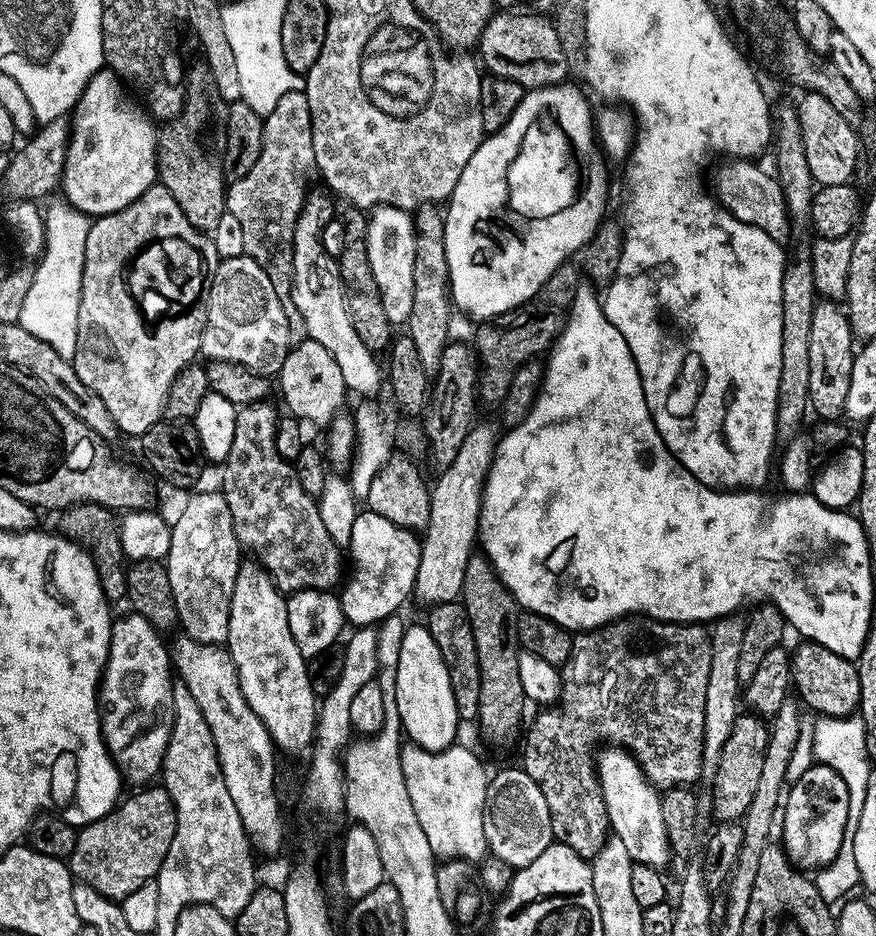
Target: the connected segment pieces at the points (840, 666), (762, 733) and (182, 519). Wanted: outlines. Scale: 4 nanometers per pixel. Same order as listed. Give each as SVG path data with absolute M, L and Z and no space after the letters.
M800 642L791 653L792 684L800 691L799 699L821 717L851 717L860 706L860 670L853 661L826 650L826 646Z
M737 715L734 726L730 730L730 738L724 747L724 757L720 759L718 775L715 777L716 789L712 796L716 799L716 820L743 821L747 808L754 799L754 792L761 780L763 758L766 754L769 725L755 715Z
M223 491L200 492L190 497L172 524L166 567L179 625L192 640L218 645L227 641L230 602L242 563L240 552L242 545L236 537L227 495Z

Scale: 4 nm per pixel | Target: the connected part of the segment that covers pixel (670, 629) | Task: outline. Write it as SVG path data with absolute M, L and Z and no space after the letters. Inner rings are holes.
M633 614L631 616L623 616L620 620L614 620L611 624L604 624L600 628L593 628L591 632L582 632L572 637L572 657L568 660L568 663L563 665L562 668L562 691L558 701L558 706L549 707L547 710L542 710L536 721L532 724L532 729L528 732L528 737L524 740L524 761L522 761L522 767L526 774L530 774L530 778L534 778L534 782L538 782L538 786L542 790L542 794L546 794L546 806L550 806L550 818L552 819L552 835L557 841L566 846L570 846L570 850L574 850L574 854L583 856L585 858L593 858L602 850L605 840L610 836L610 825L608 822L608 815L606 814L606 806L604 805L604 799L602 798L602 790L600 789L600 779L596 777L596 756L592 747L595 746L599 740L609 740L607 743L612 746L619 746L621 749L631 752L632 757L640 763L640 769L644 771L644 776L647 778L650 784L655 784L657 789L667 790L670 788L678 788L681 786L695 785L695 780L702 776L704 772L704 715L706 714L706 682L710 678L710 658L712 657L712 641L710 639L710 632L704 624L671 624L665 620L652 620L649 616L643 614ZM584 700L588 704L592 704L592 721L585 726L580 719L583 718L584 712L580 707L583 706Z

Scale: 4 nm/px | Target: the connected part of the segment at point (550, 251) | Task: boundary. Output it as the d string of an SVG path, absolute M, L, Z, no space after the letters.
M569 82L548 84L544 88L534 88L525 91L522 102L510 114L510 118L497 132L485 135L478 150L466 162L462 174L458 178L458 186L454 186L451 196L446 201L444 212L444 241L446 242L446 266L448 267L448 290L450 299L457 309L460 308L470 315L476 316L477 321L490 320L494 316L501 316L507 312L523 309L525 305L547 285L548 280L558 270L560 264L565 263L572 255L579 253L584 245L591 240L597 228L602 223L604 199L608 196L608 184L604 181L604 164L596 153L597 133L594 131L594 110L588 105L584 92L575 88Z

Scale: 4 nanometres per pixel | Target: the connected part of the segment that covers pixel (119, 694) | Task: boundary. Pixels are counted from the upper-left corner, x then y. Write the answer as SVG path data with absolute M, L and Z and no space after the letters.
M129 611L129 616L124 616L112 625L110 650L108 661L104 667L104 678L100 682L98 693L102 705L102 719L100 729L104 731L104 745L112 755L120 775L132 786L144 786L161 775L164 766L164 755L170 746L172 728L175 726L174 687L172 676L174 668L170 663L169 645L164 645L165 638L155 626L142 616L142 614Z

